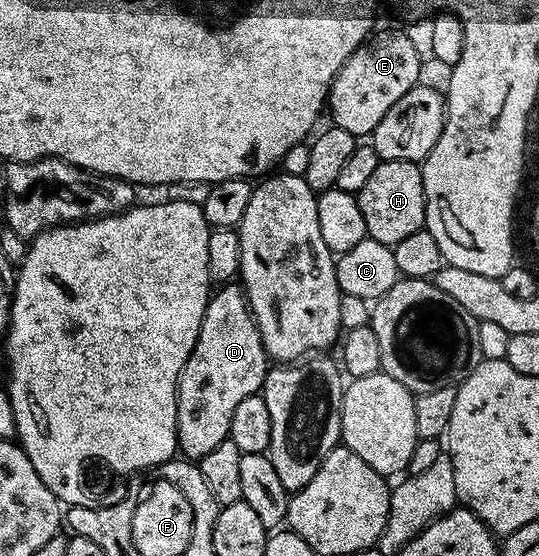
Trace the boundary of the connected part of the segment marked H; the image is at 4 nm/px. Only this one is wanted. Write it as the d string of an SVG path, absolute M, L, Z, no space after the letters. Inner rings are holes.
M391 159L378 162L372 178L356 193L367 236L393 248L404 241L404 237L423 230L426 225L426 182L418 163Z

